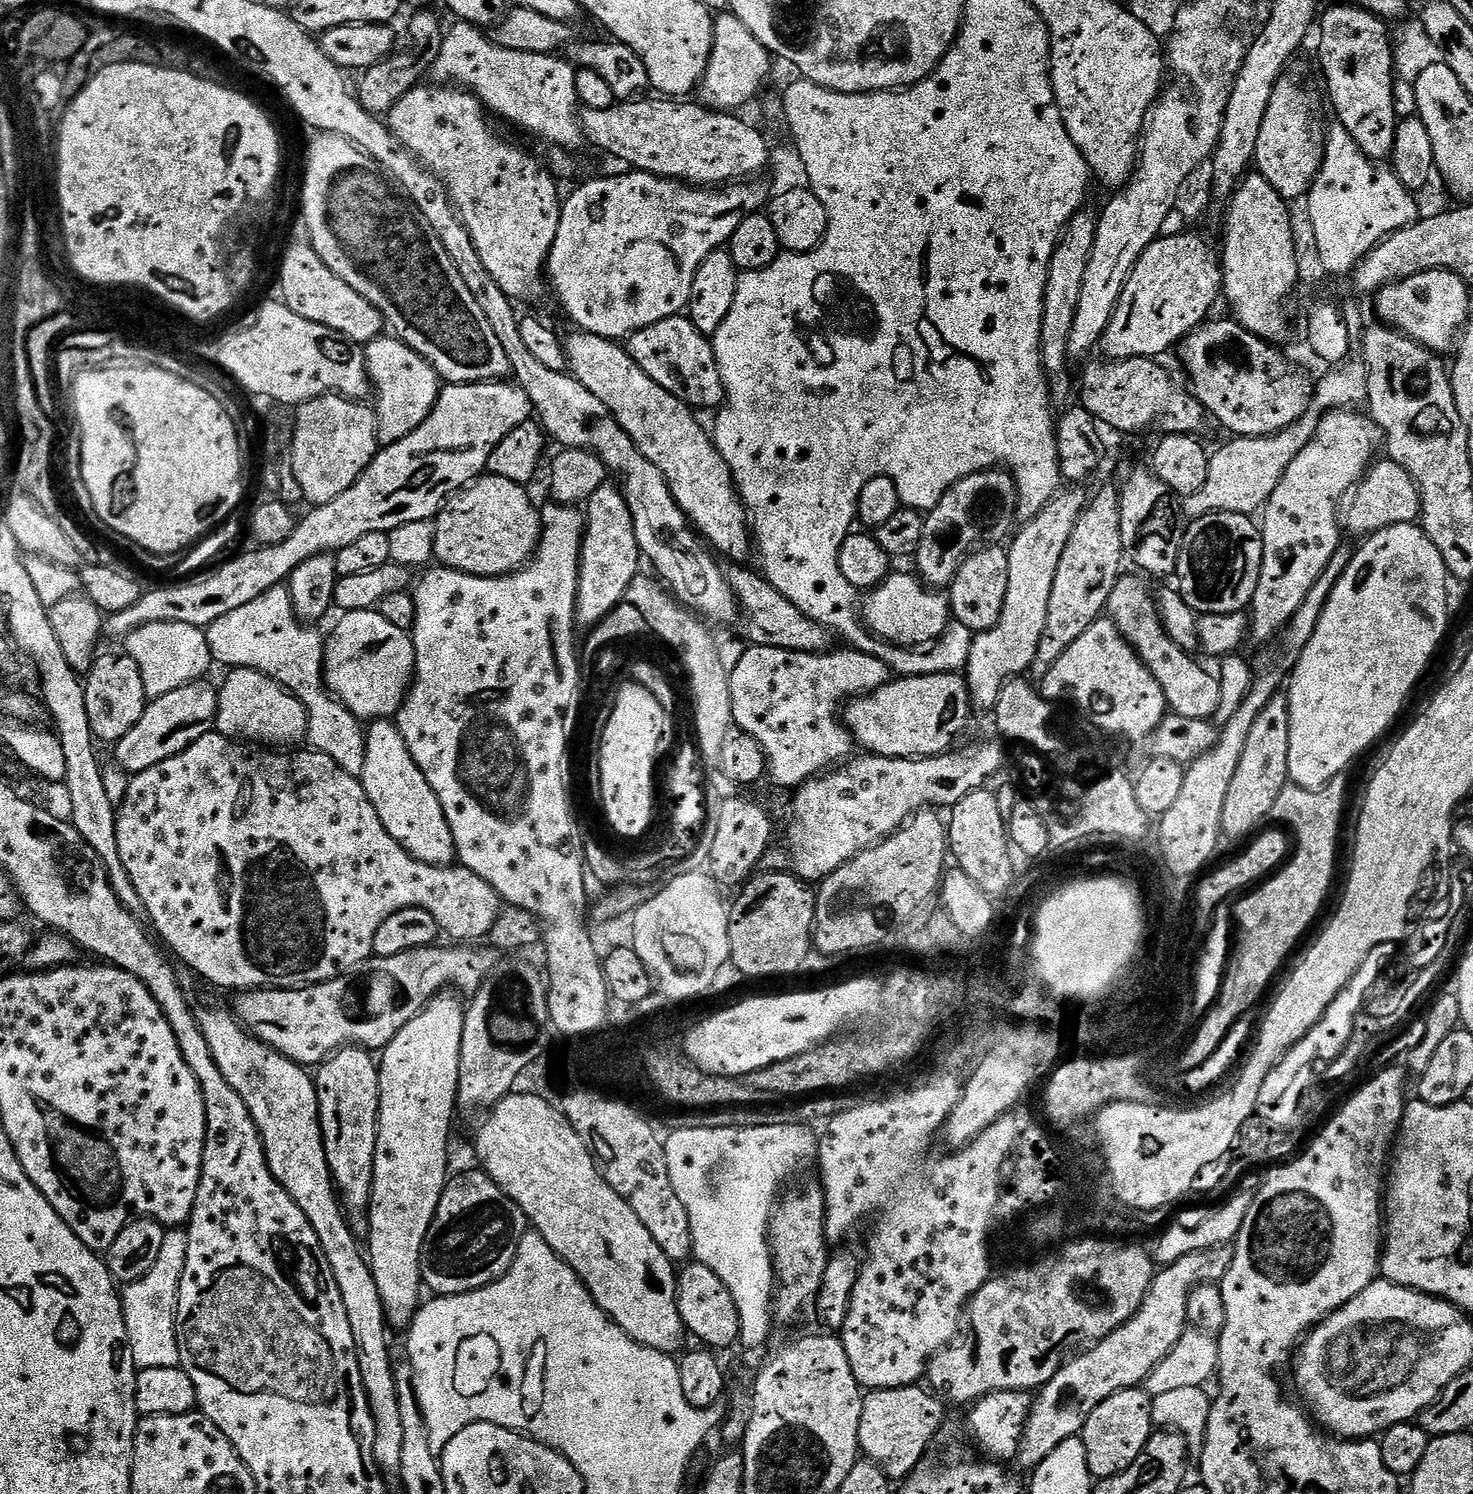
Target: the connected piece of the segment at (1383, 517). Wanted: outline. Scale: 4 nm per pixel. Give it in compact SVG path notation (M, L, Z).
M1391 458L1377 459L1364 473L1347 501L1348 509L1342 512L1342 528L1345 533L1367 538L1390 526L1414 524L1420 518L1420 491L1414 478L1398 462Z

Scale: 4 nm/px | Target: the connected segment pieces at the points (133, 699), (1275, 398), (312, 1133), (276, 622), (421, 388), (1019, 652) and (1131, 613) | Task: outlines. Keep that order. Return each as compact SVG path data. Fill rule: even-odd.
M130 654L124 656L97 655L92 669L86 673L84 689L86 690L86 714L90 714L92 734L97 741L115 745L130 730L134 730L134 722L142 718L148 695L142 686L142 674L138 670L138 662Z
M1209 319L1200 325L1195 332L1189 332L1182 341L1179 349L1184 359L1184 368L1192 379L1190 391L1196 401L1203 407L1209 417L1212 416L1225 428L1232 432L1233 437L1242 436L1273 436L1287 428L1293 428L1306 414L1312 402L1313 385L1279 352L1275 343L1255 336L1246 330L1235 319L1228 320Z
M195 1001L192 1013L202 1030L202 1038L206 1038L206 1046L210 1046L210 1054L214 1054L214 1062L218 1070L222 1070L222 1078L238 1090L242 1102L250 1110L254 1122L260 1131L264 1143L266 1162L270 1166L270 1174L294 1198L294 1206L306 1214L306 1222L314 1226L314 1234L318 1234L318 1242L322 1242L322 1254L326 1254L326 1262L330 1262L330 1270L334 1270L334 1282L338 1282L338 1294L342 1294L342 1306L346 1306L346 1319L350 1322L350 1331L354 1333L354 1346L358 1354L358 1370L362 1370L362 1386L366 1390L366 1398L370 1402L370 1410L376 1425L374 1426L374 1458L385 1477L399 1477L402 1466L402 1414L398 1414L398 1392L396 1390L396 1371L392 1364L392 1348L388 1345L390 1325L388 1316L384 1313L382 1298L378 1294L378 1282L374 1282L372 1265L366 1259L365 1249L361 1241L352 1232L347 1215L341 1205L336 1184L332 1181L332 1171L326 1162L324 1135L320 1129L320 1111L318 1110L318 1094L315 1079L307 1067L295 1064L278 1050L266 1046L257 1036L253 1036L231 1007L219 1008L216 1004L206 1001Z
M284 586L266 590L262 598L254 598L254 602L246 602L246 606L239 610L222 614L222 618L206 629L210 654L217 665L225 664L228 670L258 670L274 678L274 682L281 684L287 692L292 692L308 711L307 743L315 751L334 758L334 762L338 762L346 774L360 778L366 766L366 728L324 684L326 640L316 630L315 627L305 626L294 614L292 599Z
M382 334L377 340L371 340L364 348L364 356L368 360L371 387L380 395L374 403L376 439L387 446L406 438L406 434L418 430L418 426L426 422L440 396L442 381L426 358L392 334Z
M1076 486L1068 490L1072 492L1057 492L1037 516L1023 521L1021 532L1019 529L1011 537L1006 548L1010 582L1006 586L1006 606L1002 606L1002 616L990 630L975 633L971 637L972 645L966 648L968 694L975 707L977 704L980 708L995 709L1005 682L1014 676L1024 676L1031 669L1038 654L1038 642L1042 642L1042 630L1046 630L1046 610L1050 610L1050 590L1054 590L1058 558L1062 558L1062 550L1066 550L1066 542L1070 542L1070 534L1084 510L1084 490Z
M1121 575L1108 599L1107 619L1112 620L1122 638L1138 654L1138 658L1158 678L1158 686L1162 686L1162 694L1169 709L1182 718L1198 718L1212 720L1218 710L1220 698L1220 681L1212 676L1189 653L1171 640L1160 621L1153 597L1148 596L1148 588L1139 580L1139 575Z

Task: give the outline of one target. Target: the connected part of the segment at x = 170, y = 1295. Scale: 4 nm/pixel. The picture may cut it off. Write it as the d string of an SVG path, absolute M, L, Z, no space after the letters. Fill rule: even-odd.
M184 1230L165 1231L158 1262L150 1266L150 1274L138 1282L127 1285L122 1292L124 1321L128 1331L128 1345L137 1369L180 1367L180 1347L176 1337L176 1307L182 1282L182 1270L186 1270L186 1246L188 1234Z

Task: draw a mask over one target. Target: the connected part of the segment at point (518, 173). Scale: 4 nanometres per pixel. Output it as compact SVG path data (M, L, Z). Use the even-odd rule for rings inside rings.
M417 86L405 94L386 116L386 123L392 129L407 151L432 175L444 183L453 205L463 220L482 266L490 270L490 278L502 286L502 290L514 302L536 300L546 292L545 272L548 255L560 225L562 192L556 189L557 177L548 169L547 163L531 156L524 148L503 140L492 129L489 113L480 99L471 91L456 86Z

